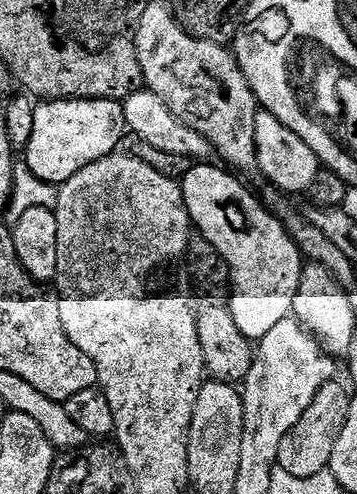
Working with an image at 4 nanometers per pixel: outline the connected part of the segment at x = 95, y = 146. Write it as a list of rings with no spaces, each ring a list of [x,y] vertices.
[[[49,100],[35,105],[33,136],[25,150],[25,163],[40,180],[60,185],[77,170],[111,155],[124,143],[129,129],[118,100]]]

